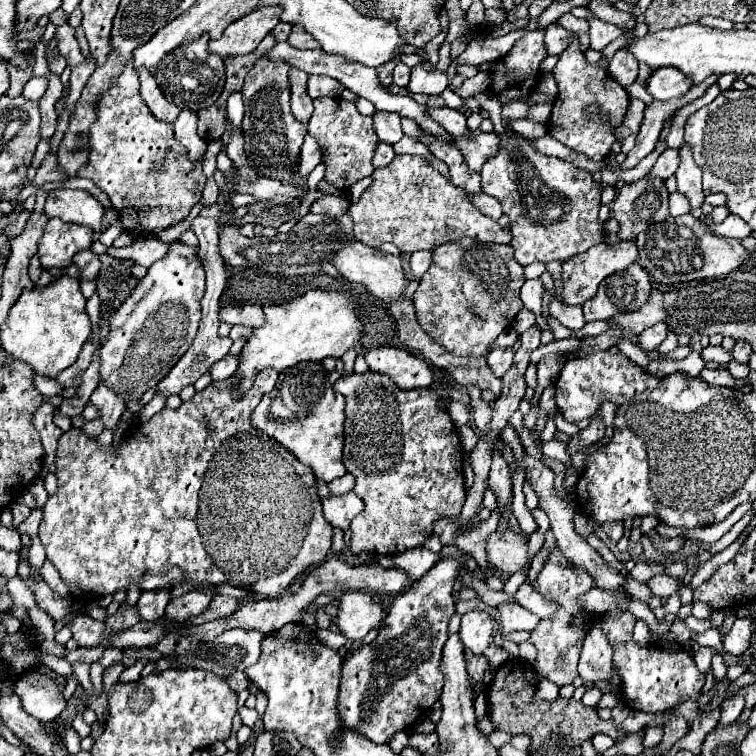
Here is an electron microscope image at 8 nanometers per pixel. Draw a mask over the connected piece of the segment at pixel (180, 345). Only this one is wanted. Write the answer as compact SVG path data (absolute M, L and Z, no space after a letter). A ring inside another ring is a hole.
M175 241L167 257L153 263L141 279L139 289L119 307L109 321L107 339L99 351L101 383L123 397L125 403L139 399L171 371L175 361L191 347L201 321L201 297L205 293L205 271L193 247Z

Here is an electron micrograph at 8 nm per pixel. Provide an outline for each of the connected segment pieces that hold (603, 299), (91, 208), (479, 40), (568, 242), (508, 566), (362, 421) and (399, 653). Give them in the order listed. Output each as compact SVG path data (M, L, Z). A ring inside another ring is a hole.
M633 263L599 283L597 295L583 303L585 321L607 321L617 313L635 311L649 299L649 295L649 275L641 265Z
M55 189L49 191L47 203L45 203L47 217L59 217L67 223L79 223L89 225L91 229L103 227L103 207L101 203L87 191L77 189Z
M531 19L529 25L523 31L511 31L503 37L491 37L491 35L479 35L473 41L469 41L467 49L452 60L451 64L454 65L481 65L487 61L497 61L501 59L517 39L521 39L527 31L539 29L539 19Z
M501 135L501 151L493 159L489 159L481 169L481 189L487 195L493 195L503 205L503 213L509 215L509 227L513 233L511 247L515 249L515 259L521 265L529 265L533 261L549 263L549 261L567 261L577 253L585 253L593 245L605 241L605 223L599 219L601 207L601 185L593 181L593 175L575 165L553 165L551 157L537 153L529 139L521 135Z
M495 531L487 537L487 559L493 567L515 573L525 567L527 563L527 539L519 537L513 531Z
M373 371L341 377L333 389L347 399L343 463L355 477L353 491L365 503L365 509L351 521L349 549L353 553L369 551L375 555L397 555L421 547L433 531L433 521L441 517L457 517L465 503L463 447L447 407L439 405L441 395L431 387L409 391L399 389L389 377Z
M441 559L415 585L411 585L391 601L377 639L369 645L363 645L359 651L351 651L343 661L337 711L339 721L345 729L353 729L373 743L389 743L397 731L405 731L413 723L421 721L433 707L433 703L439 701L443 689L443 675L439 673L441 649L447 641L449 619L455 613L455 601L451 595L453 583L461 573L465 573L465 567L459 561Z

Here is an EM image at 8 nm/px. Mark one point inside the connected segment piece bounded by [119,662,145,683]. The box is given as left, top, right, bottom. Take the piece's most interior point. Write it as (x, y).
(130, 674)

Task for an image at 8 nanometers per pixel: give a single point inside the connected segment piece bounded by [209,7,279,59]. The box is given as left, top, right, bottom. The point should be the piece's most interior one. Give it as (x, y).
(241, 37)

